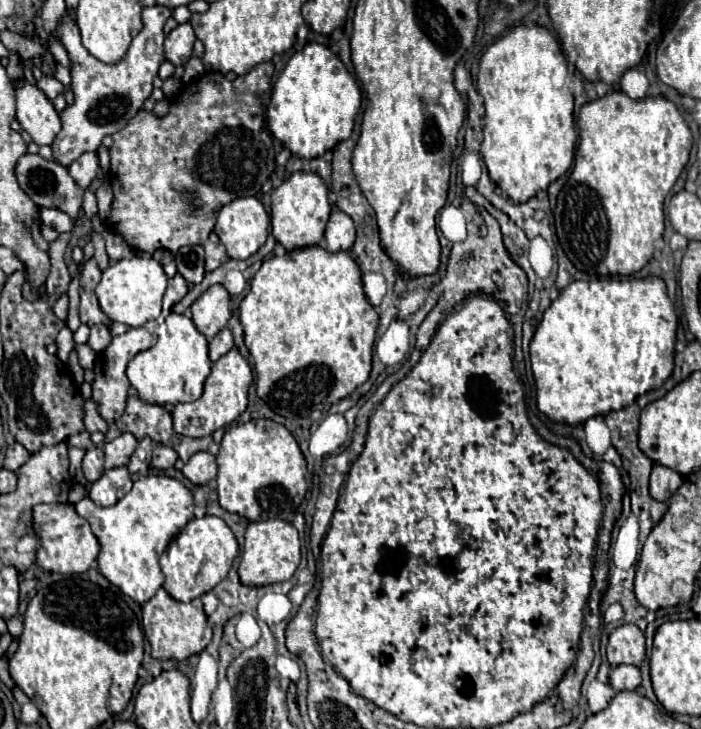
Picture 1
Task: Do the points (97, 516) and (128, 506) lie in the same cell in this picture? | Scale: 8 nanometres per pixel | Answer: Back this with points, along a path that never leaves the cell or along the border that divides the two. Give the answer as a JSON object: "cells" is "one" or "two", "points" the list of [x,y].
{"cells":"one","points":[[114,513]]}

